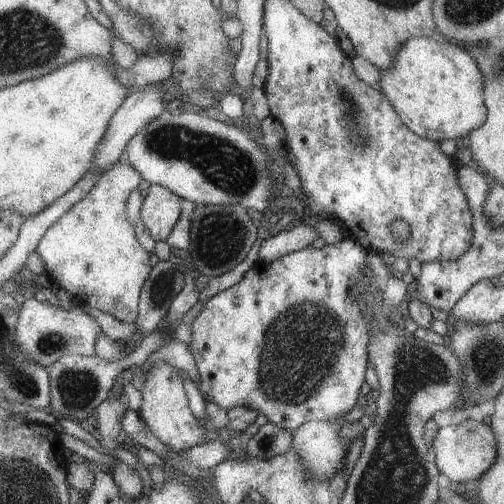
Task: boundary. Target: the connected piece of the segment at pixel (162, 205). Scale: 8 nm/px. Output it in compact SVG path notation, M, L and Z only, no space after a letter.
M159 185L143 186L140 220L154 241L163 241L177 222L183 200L168 188Z

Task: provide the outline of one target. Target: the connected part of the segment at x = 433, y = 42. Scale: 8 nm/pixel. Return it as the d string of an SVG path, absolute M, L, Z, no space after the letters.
M437 36L409 37L396 52L387 71L379 71L379 86L395 109L401 122L413 134L436 143L454 140L465 136L469 131L481 126L486 117L483 102L482 74L473 58L455 42L442 41Z

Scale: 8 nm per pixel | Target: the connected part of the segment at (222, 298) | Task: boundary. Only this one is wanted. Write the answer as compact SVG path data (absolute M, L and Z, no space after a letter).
M341 239L333 244L325 244L321 249L310 247L302 248L298 251L287 253L272 261L256 260L251 268L247 270L241 280L233 286L209 297L199 311L199 314L191 322L191 342L188 350L193 355L195 368L199 374L200 384L198 391L207 400L213 401L221 408L231 408L232 406L246 406L256 410L259 414L267 417L269 423L281 427L288 431L294 431L300 424L307 421L331 421L343 417L349 412L360 396L359 389L363 384L365 365L368 362L368 320L373 317L360 306L360 301L354 301L348 295L349 285L363 272L367 270L365 266L366 250L352 239Z

